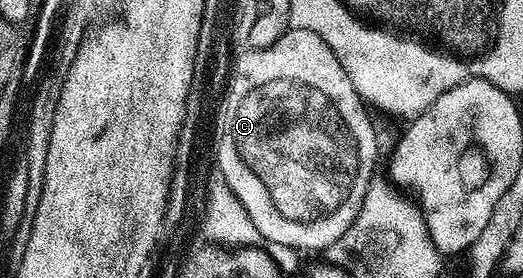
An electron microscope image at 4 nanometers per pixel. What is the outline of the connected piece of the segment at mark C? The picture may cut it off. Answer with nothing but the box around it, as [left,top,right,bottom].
[213,27,379,250]

